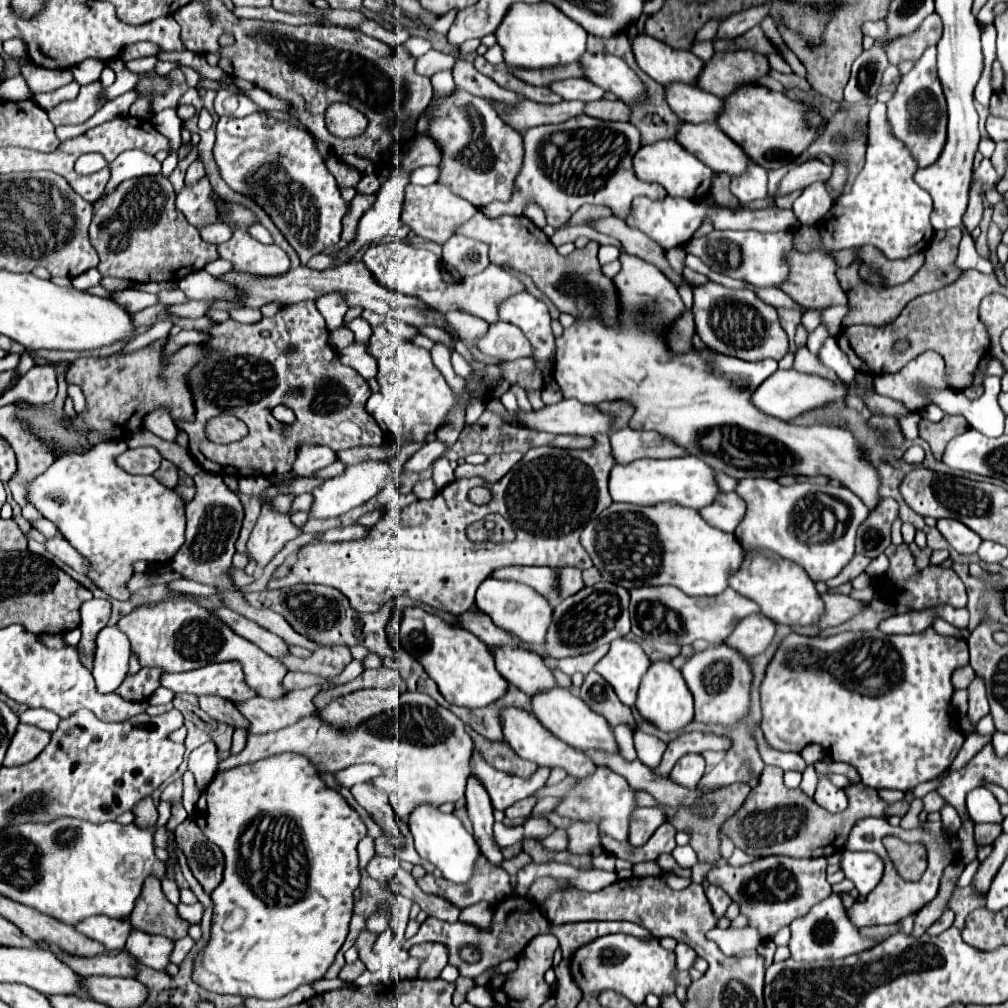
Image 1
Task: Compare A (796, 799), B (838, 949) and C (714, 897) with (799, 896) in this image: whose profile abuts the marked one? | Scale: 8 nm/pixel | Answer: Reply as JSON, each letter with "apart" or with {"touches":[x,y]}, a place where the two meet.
{"A":{"touches":[791,856]},"B":{"touches":[810,909]},"C":{"touches":[720,888]}}

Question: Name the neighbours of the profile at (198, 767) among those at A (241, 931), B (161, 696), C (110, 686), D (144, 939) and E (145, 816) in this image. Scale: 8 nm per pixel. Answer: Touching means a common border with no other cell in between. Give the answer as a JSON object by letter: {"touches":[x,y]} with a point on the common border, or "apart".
{"A":{"touches":[209,780]},"B":"apart","C":"apart","D":"apart","E":"apart"}

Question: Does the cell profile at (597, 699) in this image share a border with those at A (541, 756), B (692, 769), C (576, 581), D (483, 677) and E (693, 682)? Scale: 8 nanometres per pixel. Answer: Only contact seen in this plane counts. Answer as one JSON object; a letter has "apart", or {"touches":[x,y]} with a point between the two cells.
{"A":"apart","B":"apart","C":"apart","D":"apart","E":"apart"}

